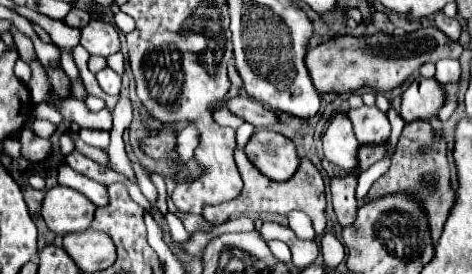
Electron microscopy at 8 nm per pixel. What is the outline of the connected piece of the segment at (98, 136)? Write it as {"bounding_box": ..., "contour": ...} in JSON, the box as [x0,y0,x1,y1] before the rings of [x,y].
{"bounding_box":[79,128,109,150],"contour":[[[81,128],[81,130],[79,130],[79,138],[81,138],[85,144],[97,146],[97,148],[105,148],[105,150],[107,150],[107,146],[109,146],[109,132],[107,132],[107,130]]]}

